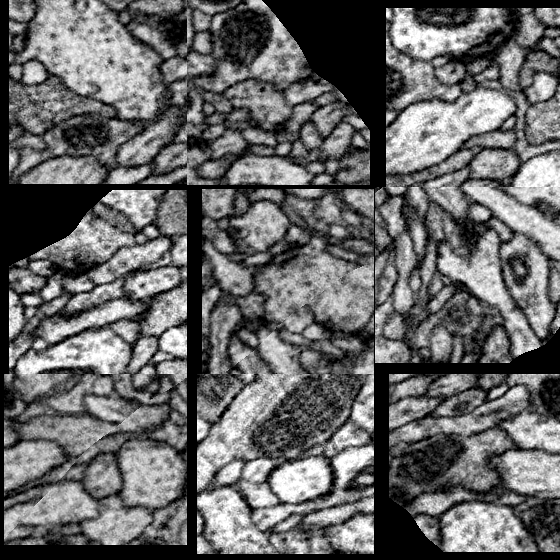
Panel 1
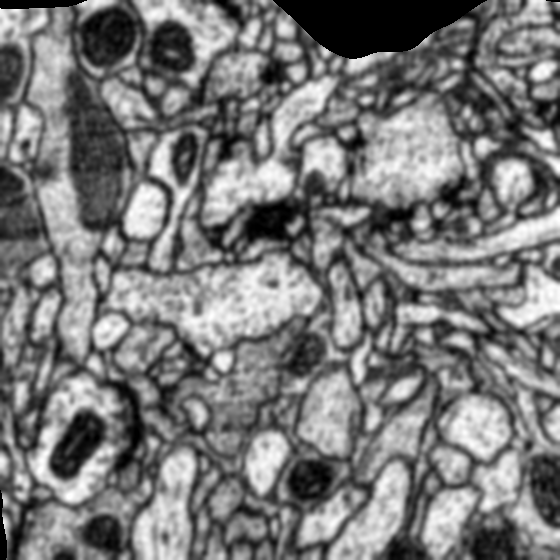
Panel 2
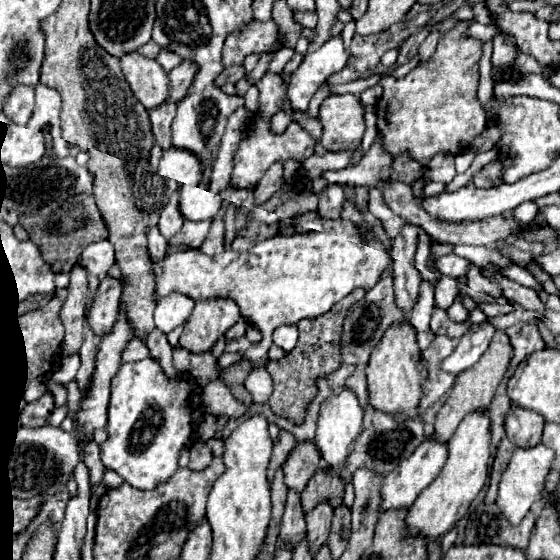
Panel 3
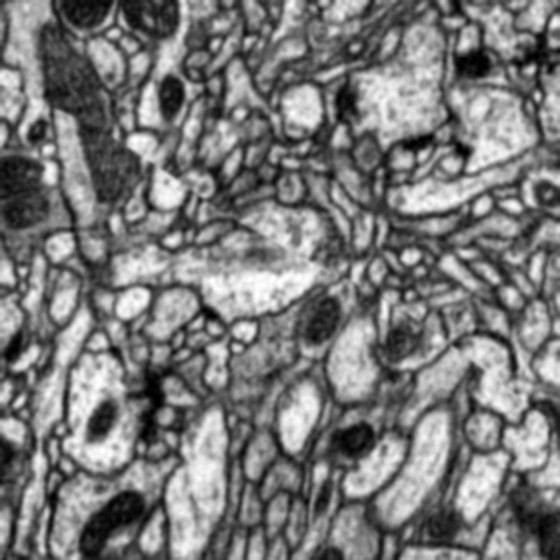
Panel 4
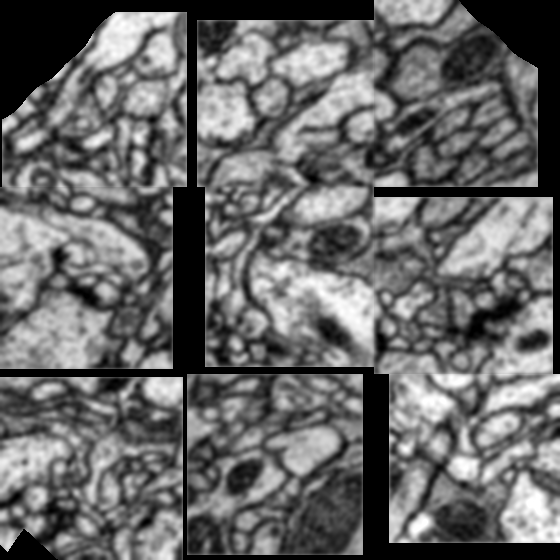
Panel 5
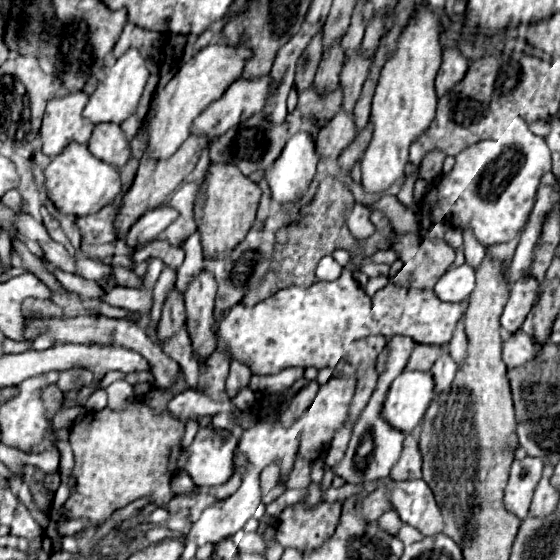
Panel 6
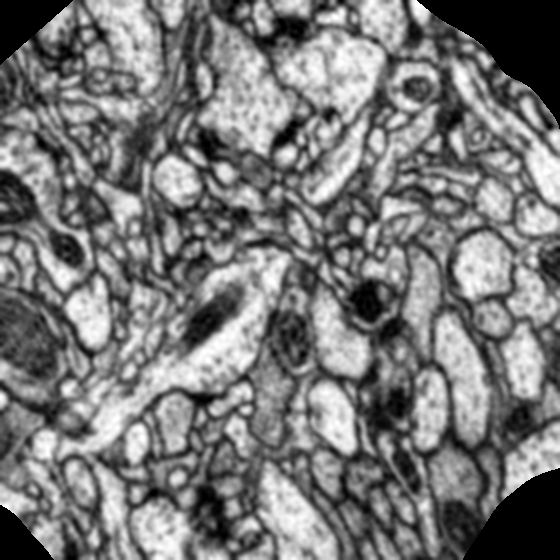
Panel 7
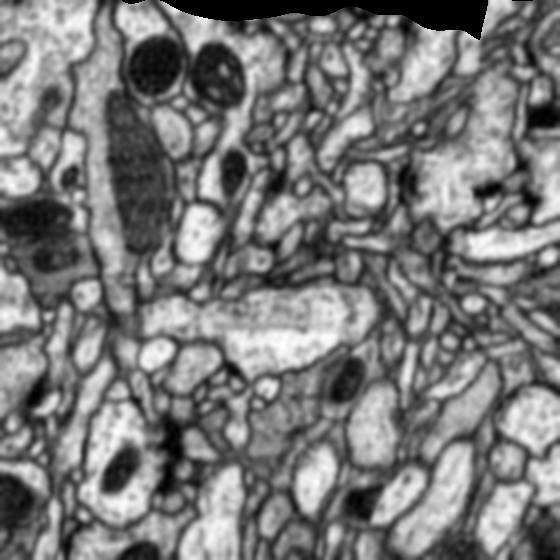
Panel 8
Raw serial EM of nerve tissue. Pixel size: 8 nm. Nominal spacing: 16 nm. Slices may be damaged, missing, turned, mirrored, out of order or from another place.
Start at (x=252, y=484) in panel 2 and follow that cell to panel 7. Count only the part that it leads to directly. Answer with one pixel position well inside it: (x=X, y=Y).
(x=333, y=414)

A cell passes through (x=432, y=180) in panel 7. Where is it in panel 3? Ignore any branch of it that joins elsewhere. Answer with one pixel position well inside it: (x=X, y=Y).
(x=517, y=273)

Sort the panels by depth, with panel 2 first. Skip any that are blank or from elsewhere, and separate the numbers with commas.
2, 6, 1, 3, 8, 4, 5, 7

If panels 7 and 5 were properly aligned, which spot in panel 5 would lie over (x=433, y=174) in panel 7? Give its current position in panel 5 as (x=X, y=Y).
(x=126, y=163)

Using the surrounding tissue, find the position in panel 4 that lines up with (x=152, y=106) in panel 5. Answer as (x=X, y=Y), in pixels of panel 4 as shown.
(x=522, y=324)

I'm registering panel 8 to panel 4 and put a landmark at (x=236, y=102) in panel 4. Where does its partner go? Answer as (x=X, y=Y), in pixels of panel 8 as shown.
(x=298, y=177)

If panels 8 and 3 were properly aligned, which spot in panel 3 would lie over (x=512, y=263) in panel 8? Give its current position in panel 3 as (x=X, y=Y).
(x=488, y=222)

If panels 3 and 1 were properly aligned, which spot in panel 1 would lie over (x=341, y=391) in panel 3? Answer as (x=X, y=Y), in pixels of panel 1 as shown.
(x=17, y=148)

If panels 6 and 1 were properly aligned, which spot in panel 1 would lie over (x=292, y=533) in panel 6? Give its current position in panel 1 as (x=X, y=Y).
(x=277, y=109)

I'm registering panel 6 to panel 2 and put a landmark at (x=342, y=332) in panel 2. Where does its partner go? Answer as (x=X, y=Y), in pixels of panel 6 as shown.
(x=206, y=286)

